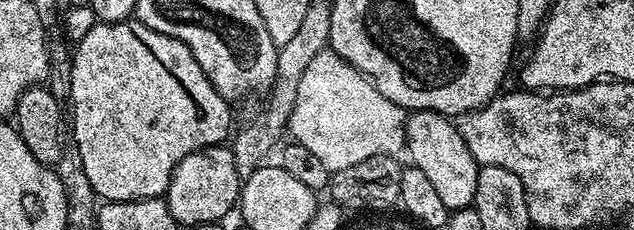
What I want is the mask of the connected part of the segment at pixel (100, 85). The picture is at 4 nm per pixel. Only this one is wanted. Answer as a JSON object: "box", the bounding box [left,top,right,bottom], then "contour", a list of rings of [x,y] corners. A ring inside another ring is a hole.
{"box":[70,21,233,202],"contour":[[[141,21],[97,23],[81,41],[75,42],[72,63],[70,137],[76,140],[74,151],[81,157],[90,187],[105,202],[163,198],[174,167],[186,155],[227,142],[233,132],[233,106],[206,79],[190,47],[170,35],[162,35],[162,31],[146,27]]]}

